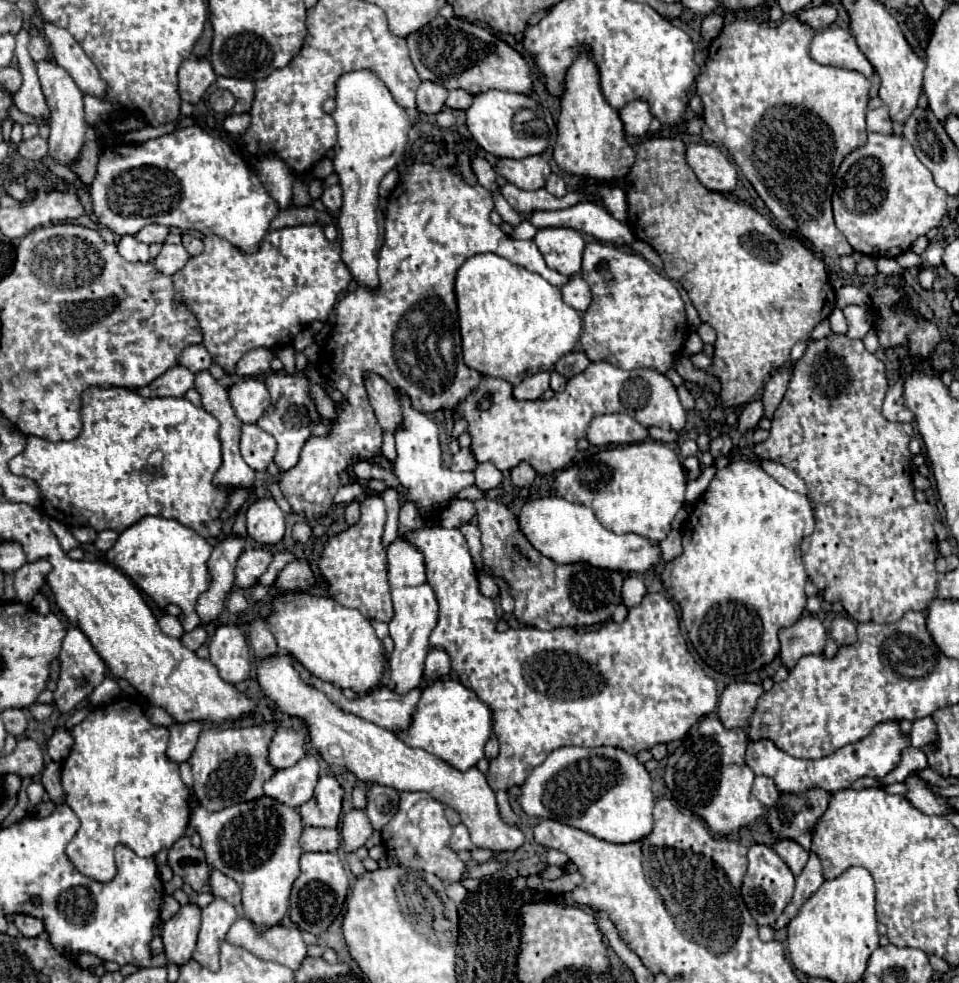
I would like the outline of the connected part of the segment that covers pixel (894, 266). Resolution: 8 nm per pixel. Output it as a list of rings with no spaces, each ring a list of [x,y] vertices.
[[[879,258],[877,260],[877,268],[881,274],[895,274],[895,272],[903,272],[905,268],[899,266],[893,258]]]

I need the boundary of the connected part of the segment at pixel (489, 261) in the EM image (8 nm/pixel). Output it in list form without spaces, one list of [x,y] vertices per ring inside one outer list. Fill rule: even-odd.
[[[497,254],[469,258],[457,272],[455,294],[463,360],[479,374],[519,384],[531,374],[553,370],[553,364],[579,342],[581,314],[563,302],[561,290]]]

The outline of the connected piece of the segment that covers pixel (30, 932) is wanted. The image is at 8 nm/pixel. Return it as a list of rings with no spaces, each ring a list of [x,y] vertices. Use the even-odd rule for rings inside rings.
[[[17,914],[15,916],[15,926],[19,928],[19,932],[25,938],[35,938],[43,932],[43,922],[39,918],[33,918],[33,916],[27,916],[27,914]]]

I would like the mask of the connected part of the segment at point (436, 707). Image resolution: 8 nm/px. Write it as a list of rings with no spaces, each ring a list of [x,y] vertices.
[[[437,680],[427,686],[417,704],[411,728],[399,734],[411,748],[423,748],[429,754],[449,762],[453,768],[465,772],[483,758],[483,748],[491,738],[493,710],[457,680]]]

